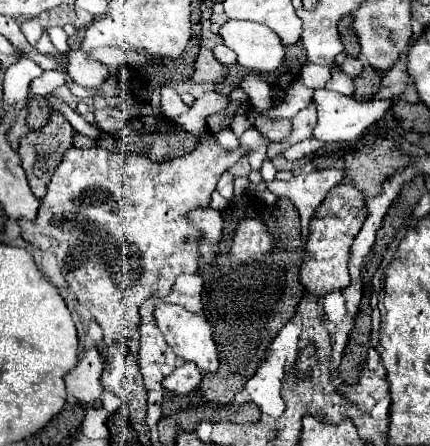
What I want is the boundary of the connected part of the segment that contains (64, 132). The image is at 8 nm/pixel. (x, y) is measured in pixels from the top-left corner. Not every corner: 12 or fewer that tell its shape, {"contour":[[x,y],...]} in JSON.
{"contour":[[53,112],[19,142],[31,192],[43,198],[73,128]]}

